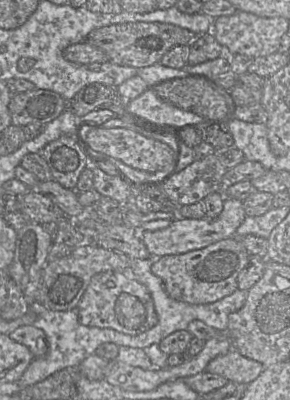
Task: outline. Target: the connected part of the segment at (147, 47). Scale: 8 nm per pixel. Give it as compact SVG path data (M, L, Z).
M135 22L114 24L94 29L88 34L85 42L102 50L107 56L108 62L140 69L160 63L162 57L173 47L179 45L189 46L196 36L195 33L172 24Z

